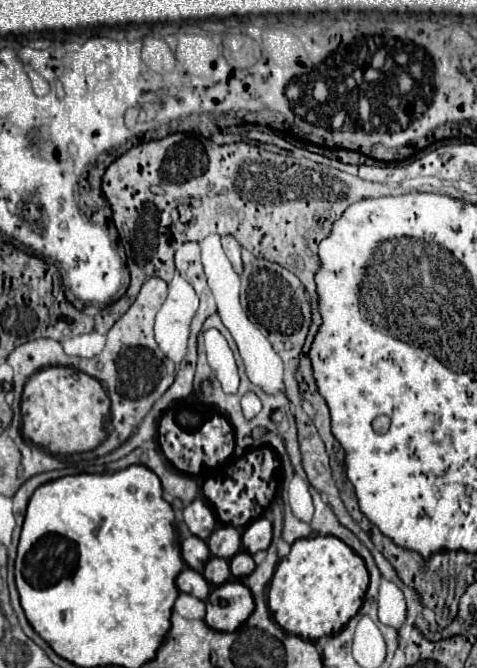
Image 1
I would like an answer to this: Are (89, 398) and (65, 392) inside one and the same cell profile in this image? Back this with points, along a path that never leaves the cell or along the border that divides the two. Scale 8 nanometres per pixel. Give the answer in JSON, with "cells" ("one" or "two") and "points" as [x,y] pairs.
{"cells":"one","points":[[77,395]]}

